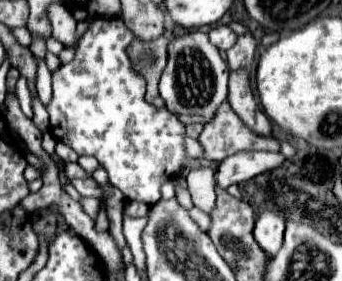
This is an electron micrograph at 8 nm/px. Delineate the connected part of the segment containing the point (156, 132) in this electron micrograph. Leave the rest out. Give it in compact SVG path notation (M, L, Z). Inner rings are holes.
M93 18L89 30L79 40L75 58L53 74L53 98L45 110L51 116L51 134L77 154L95 156L109 174L111 186L117 186L125 200L155 204L161 198L159 188L165 180L173 178L183 166L195 168L199 162L191 160L185 152L185 126L179 118L165 108L153 108L145 102L145 78L133 70L127 54L133 38L133 32L125 28L121 18Z

